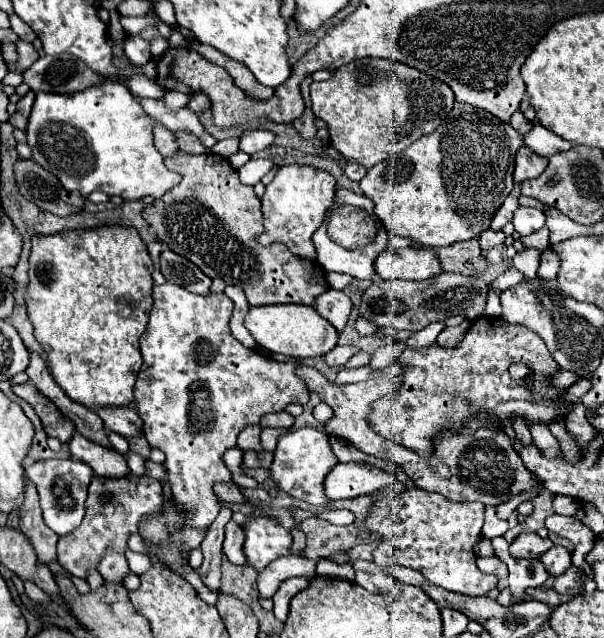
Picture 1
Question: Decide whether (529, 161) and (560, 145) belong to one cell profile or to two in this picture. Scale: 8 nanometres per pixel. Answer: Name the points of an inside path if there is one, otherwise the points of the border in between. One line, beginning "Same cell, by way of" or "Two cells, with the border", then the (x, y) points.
Two cells, with the border (524, 143), (526, 144), (526, 147), (530, 148), (530, 151), (536, 152), (539, 156), (544, 156), (548, 159)

